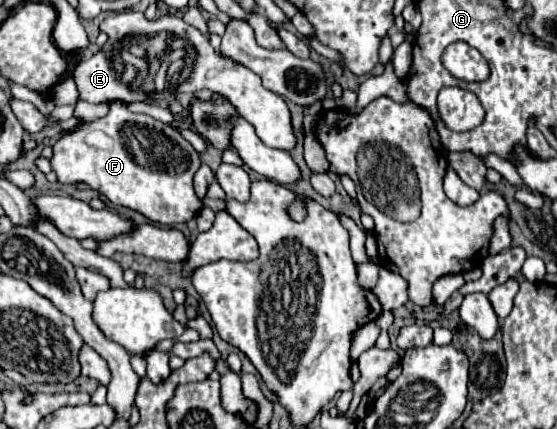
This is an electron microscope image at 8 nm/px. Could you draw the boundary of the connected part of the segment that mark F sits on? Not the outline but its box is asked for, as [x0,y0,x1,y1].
[51,100,203,226]

